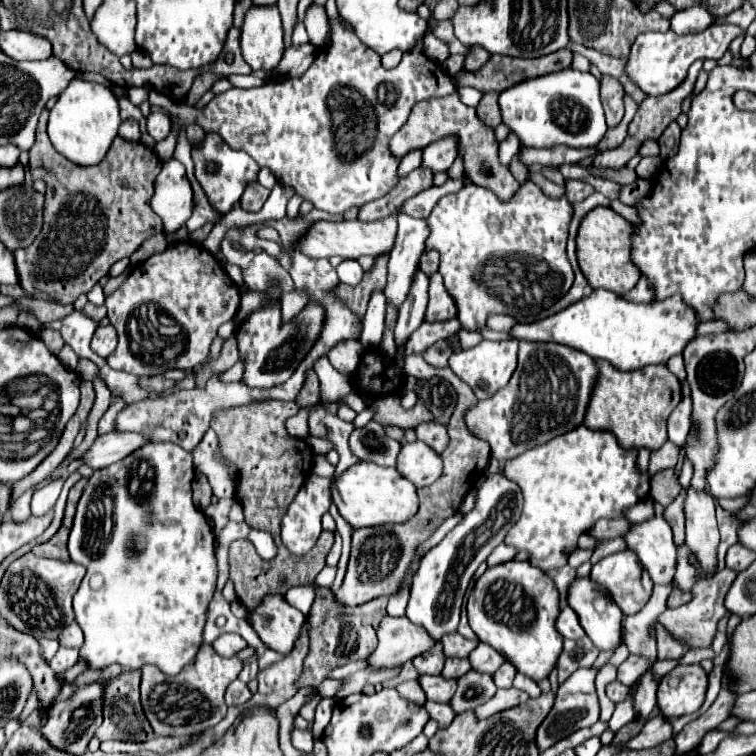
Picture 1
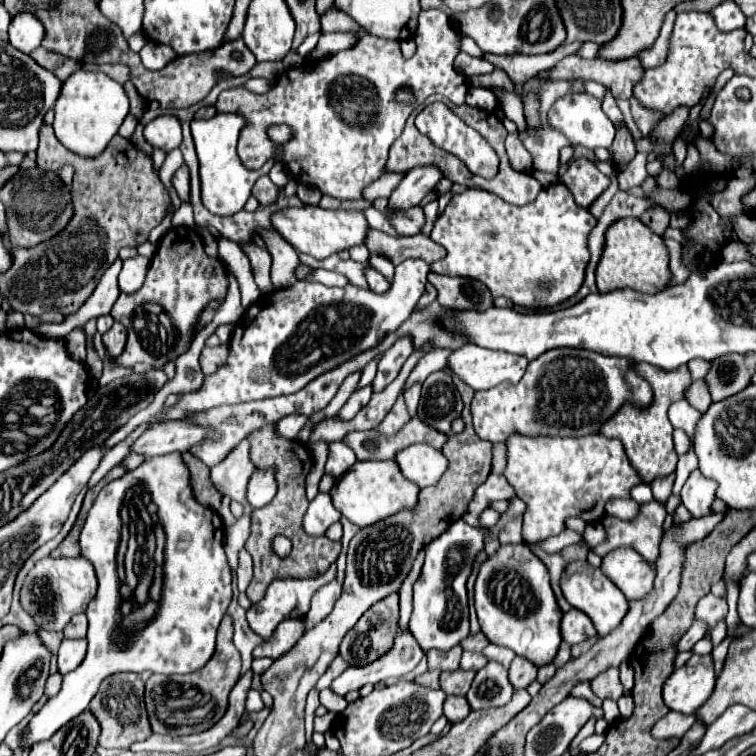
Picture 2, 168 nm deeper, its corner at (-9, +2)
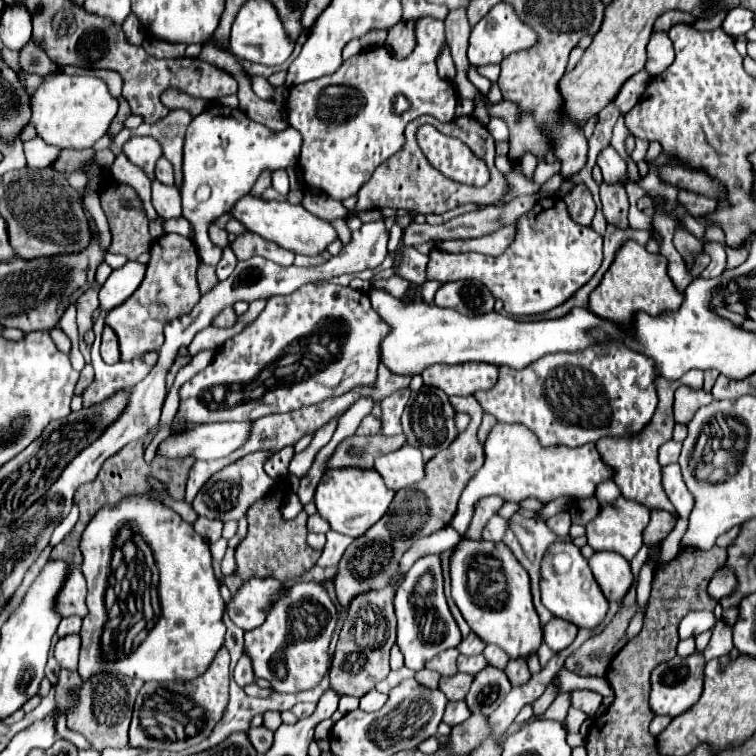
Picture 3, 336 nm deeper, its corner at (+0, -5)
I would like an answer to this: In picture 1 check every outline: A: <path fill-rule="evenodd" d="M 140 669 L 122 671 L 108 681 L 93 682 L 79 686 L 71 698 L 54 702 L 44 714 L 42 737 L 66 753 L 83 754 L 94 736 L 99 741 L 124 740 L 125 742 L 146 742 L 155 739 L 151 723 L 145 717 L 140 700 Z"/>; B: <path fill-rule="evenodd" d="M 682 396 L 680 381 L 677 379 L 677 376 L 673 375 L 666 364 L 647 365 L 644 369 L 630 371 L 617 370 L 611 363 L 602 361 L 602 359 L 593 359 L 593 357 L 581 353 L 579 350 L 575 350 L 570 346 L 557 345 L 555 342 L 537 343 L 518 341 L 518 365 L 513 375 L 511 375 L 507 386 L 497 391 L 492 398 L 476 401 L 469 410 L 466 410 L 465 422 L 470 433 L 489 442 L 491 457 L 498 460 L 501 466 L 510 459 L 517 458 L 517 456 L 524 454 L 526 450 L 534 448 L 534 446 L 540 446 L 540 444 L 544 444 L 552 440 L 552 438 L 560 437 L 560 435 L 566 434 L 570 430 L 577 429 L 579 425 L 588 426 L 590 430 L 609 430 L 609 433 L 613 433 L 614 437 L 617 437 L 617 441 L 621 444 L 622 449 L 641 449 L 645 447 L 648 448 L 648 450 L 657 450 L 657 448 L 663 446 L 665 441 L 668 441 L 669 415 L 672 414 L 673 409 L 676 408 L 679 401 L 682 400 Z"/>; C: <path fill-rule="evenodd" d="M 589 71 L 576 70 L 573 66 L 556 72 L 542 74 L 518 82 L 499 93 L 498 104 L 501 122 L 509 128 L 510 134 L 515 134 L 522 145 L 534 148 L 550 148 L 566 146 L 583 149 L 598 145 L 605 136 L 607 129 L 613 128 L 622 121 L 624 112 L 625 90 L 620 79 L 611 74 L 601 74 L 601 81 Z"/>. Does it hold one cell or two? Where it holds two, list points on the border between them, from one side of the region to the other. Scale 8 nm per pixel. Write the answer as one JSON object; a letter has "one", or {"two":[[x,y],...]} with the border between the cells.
{"A":{"two":[[106,681],[104,684],[102,708],[103,719],[94,735]]},"B":{"two":[[595,359],[597,375],[593,382],[591,395],[583,416],[584,424]]},"C":{"two":[[600,83],[600,102],[608,127]]}}

